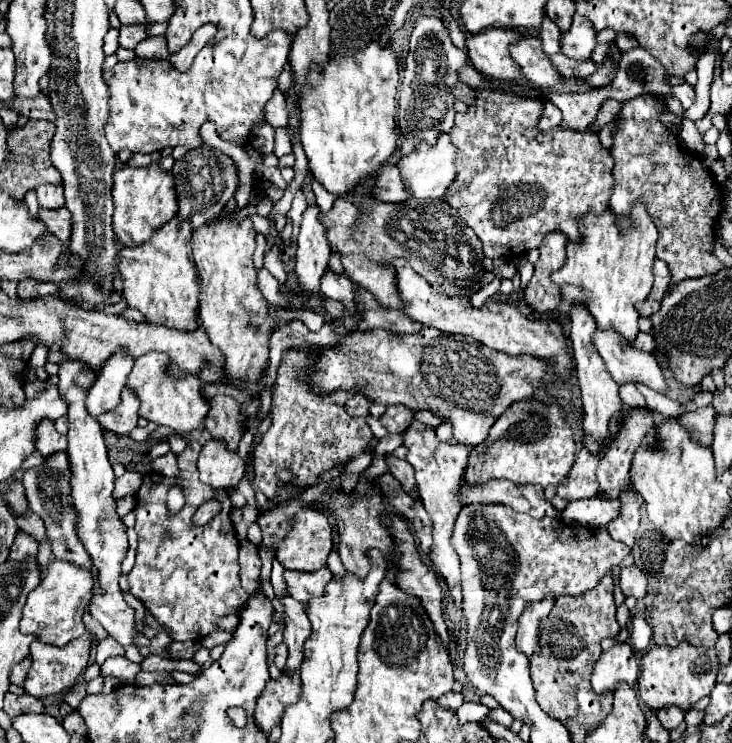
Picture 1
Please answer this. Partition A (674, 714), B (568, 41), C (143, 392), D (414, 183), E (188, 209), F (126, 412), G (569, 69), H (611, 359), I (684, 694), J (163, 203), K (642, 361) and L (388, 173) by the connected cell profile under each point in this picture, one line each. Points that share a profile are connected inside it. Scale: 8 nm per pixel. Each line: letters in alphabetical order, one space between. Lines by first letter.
A
B
C
D
E
F
G
H K
I
J
L

